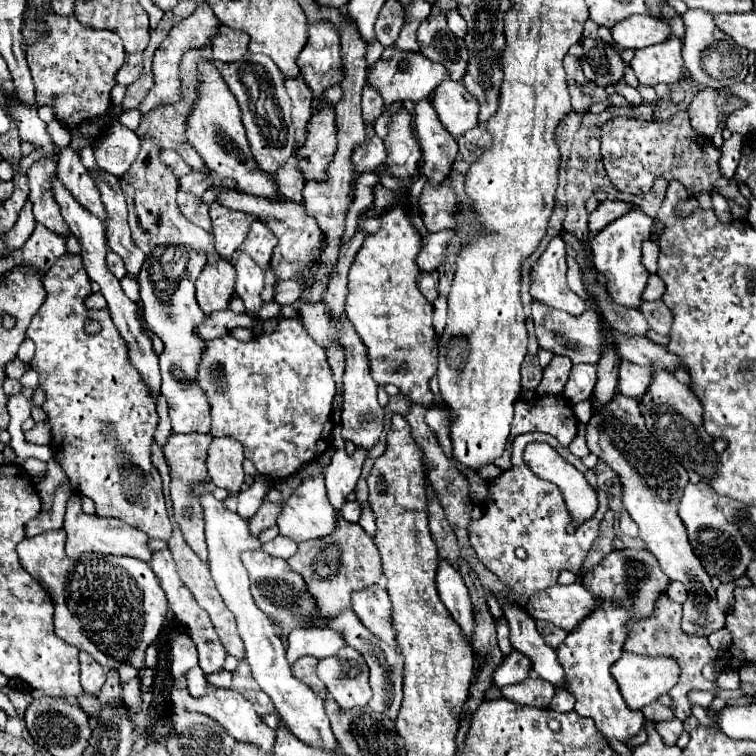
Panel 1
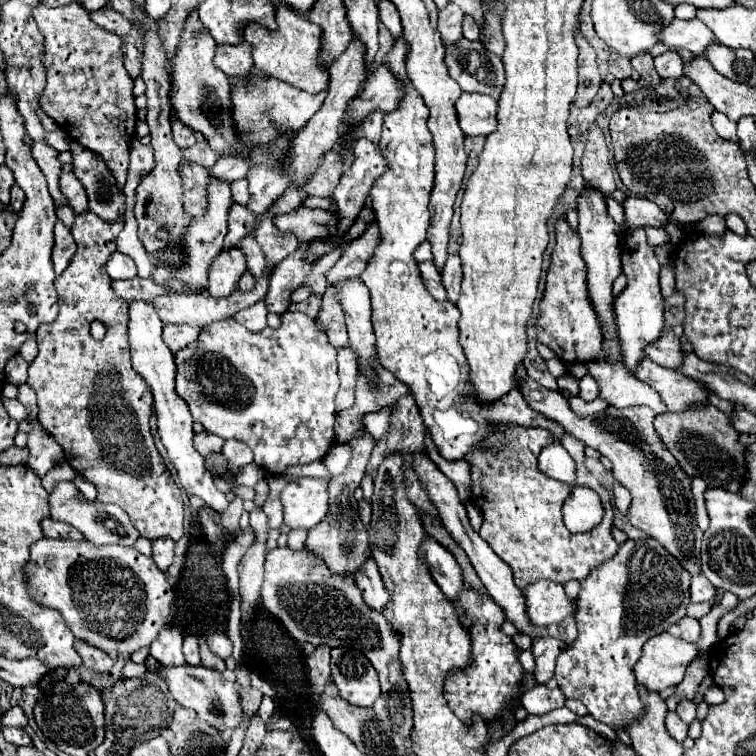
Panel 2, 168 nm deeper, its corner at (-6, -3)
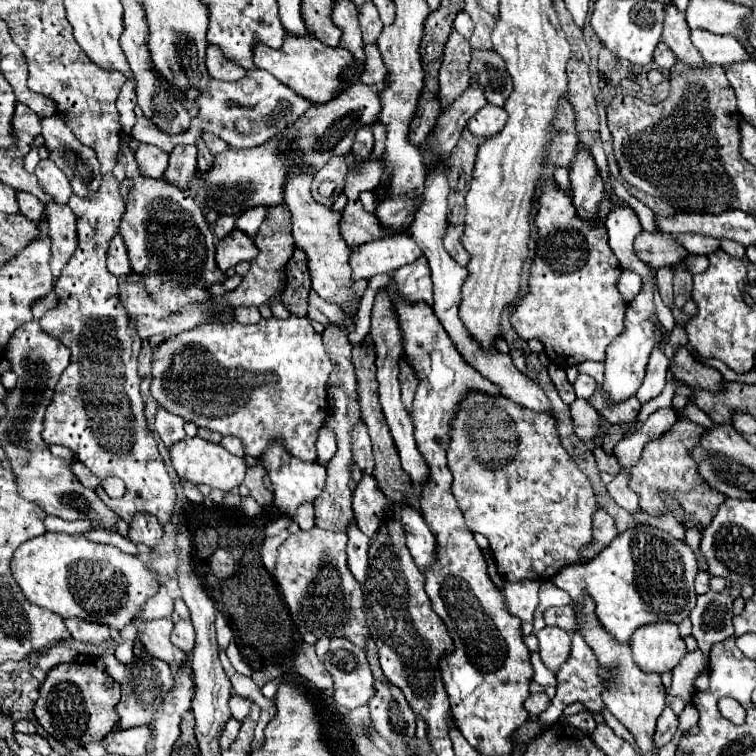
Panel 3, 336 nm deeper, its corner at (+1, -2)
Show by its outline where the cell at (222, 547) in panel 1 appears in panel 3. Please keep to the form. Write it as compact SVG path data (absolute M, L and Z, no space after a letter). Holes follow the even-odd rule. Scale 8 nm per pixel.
M157 407L155 431L159 433L159 437L163 439L167 449L171 447L171 443L179 443L179 439L185 437L183 425L185 425L185 421L179 415L171 415L171 411L163 411L163 407Z

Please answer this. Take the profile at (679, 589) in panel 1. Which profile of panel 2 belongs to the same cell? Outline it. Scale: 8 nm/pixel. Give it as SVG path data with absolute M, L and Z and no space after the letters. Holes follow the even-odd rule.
M698 574L692 578L690 592L692 592L692 602L706 602L706 600L714 598L716 588L710 584L710 580L706 580L702 574Z

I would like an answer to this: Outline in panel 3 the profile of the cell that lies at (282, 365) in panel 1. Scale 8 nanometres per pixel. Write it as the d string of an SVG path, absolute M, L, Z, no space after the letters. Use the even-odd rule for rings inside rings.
M269 317L255 325L241 325L237 321L209 321L195 329L183 331L177 337L169 337L153 351L151 395L161 407L183 417L185 421L195 423L197 427L217 431L223 437L239 437L243 441L245 455L249 457L261 457L269 445L279 443L289 455L295 455L295 459L313 463L317 461L317 433L329 413L327 379L331 371L333 363L323 349L321 335L311 327L307 317Z

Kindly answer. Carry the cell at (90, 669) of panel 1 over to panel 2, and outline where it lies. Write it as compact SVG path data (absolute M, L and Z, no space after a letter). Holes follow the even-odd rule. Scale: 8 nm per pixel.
M76 638L74 640L74 648L80 654L84 666L94 670L94 672L108 672L108 668L114 664L114 660L106 652L102 652L100 648L88 644L86 640L78 640Z

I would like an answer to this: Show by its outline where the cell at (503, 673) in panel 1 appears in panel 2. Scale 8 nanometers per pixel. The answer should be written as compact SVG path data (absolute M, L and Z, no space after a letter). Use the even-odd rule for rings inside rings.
M538 636L534 640L534 656L536 656L536 670L534 676L540 684L546 684L554 676L554 666L558 654L566 648L566 642L552 638L552 636Z

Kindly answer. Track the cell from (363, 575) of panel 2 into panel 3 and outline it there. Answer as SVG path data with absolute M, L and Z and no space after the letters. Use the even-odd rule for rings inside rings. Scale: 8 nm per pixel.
M355 523L347 529L349 541L347 541L347 567L351 569L357 583L363 583L367 579L367 549L369 549L369 537L363 535Z

